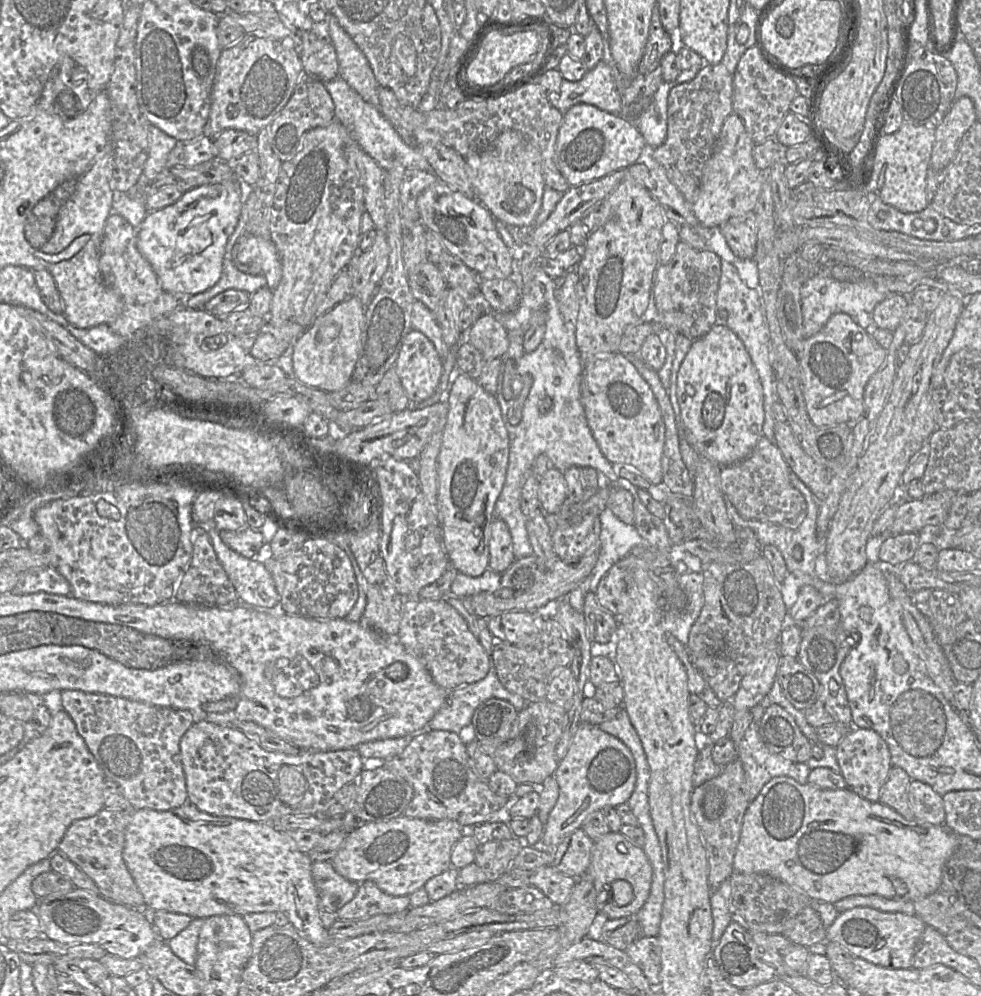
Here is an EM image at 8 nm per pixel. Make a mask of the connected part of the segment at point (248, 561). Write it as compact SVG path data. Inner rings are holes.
M209 523L197 526L206 530L217 559L235 588L239 603L256 609L270 609L279 605L280 595L264 563L230 549L221 539L220 532Z

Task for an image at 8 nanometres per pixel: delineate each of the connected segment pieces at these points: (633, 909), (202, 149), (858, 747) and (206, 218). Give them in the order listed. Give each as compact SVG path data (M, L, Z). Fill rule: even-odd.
M609 831L596 841L593 841L591 861L587 870L587 875L591 876L596 892L596 905L600 914L606 918L632 918L647 900L653 877L653 868L643 850L643 847L635 846L620 831ZM616 880L625 880L633 888L632 901L623 907L614 905L610 897L611 884Z
M201 135L187 141L178 141L166 162L166 168L195 167L216 157L214 138Z
M855 728L836 747L836 758L847 788L871 802L880 799L881 790L893 768L887 743L874 730Z
M224 182L213 185L199 186L184 192L174 204L153 212L148 212L146 214L142 224L137 229L137 248L153 268L163 290L178 297L189 297L212 288L219 281L222 274L226 244L238 224L242 206L245 201L245 189L247 187L250 186L244 186L240 182Z

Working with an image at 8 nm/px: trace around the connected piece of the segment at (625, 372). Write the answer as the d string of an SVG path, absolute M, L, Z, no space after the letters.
M620 352L597 355L583 368L581 402L592 435L602 454L611 464L632 465L653 485L663 480L661 458L665 443L665 424L657 400L649 384L633 362Z

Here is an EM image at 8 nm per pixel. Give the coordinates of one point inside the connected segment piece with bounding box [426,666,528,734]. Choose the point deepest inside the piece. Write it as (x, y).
(457, 711)

